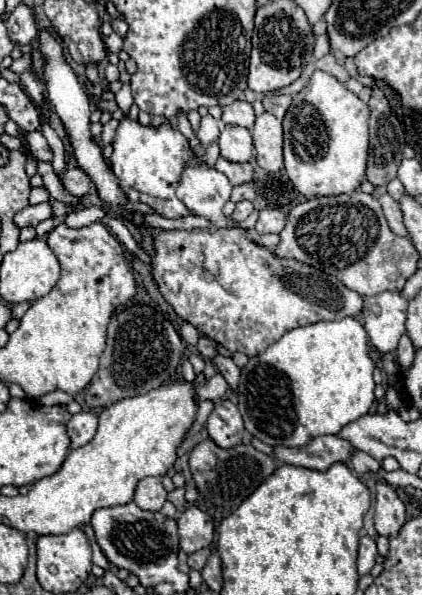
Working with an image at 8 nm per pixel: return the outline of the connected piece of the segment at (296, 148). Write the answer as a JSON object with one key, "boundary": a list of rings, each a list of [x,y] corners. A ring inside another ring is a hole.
{"boundary":[[[314,72],[310,84],[298,92],[284,116],[284,166],[290,182],[300,194],[310,196],[338,196],[352,194],[360,188],[368,158],[368,106],[350,90],[346,90],[328,72]]]}

